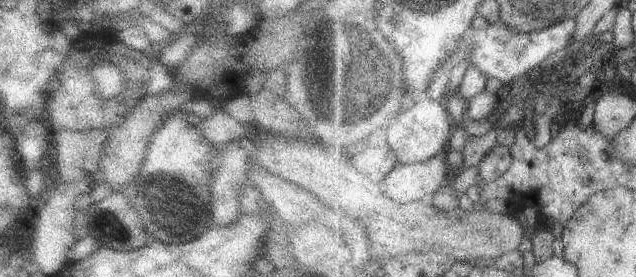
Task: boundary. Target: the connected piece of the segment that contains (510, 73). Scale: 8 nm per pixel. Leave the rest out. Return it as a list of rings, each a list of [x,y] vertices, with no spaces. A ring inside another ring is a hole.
[[[577,17],[534,32],[517,32],[515,28],[511,28],[511,26],[507,26],[507,24],[503,24],[500,21],[495,23],[489,22],[483,28],[471,28],[471,32],[465,32],[463,38],[461,38],[463,40],[463,48],[459,46],[447,60],[441,62],[441,66],[433,74],[431,84],[429,84],[429,96],[433,100],[439,100],[441,96],[445,96],[448,80],[453,70],[459,64],[463,64],[463,62],[469,62],[470,66],[477,66],[489,78],[497,78],[505,85],[512,84],[517,78],[521,78],[528,72],[535,70],[537,66],[541,67],[541,64],[547,58],[551,58],[559,50],[571,46],[573,40],[575,40],[575,34],[577,34]]]

